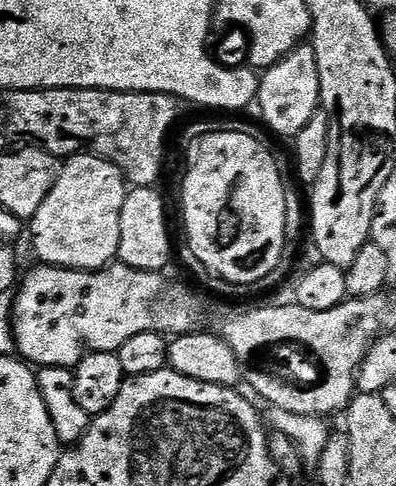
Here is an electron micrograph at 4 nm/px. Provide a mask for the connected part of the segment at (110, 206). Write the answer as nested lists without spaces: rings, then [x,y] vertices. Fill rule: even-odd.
[[[87,153],[65,158],[42,209],[30,221],[37,260],[75,271],[108,266],[120,253],[120,218],[128,193],[124,174],[110,161]]]

